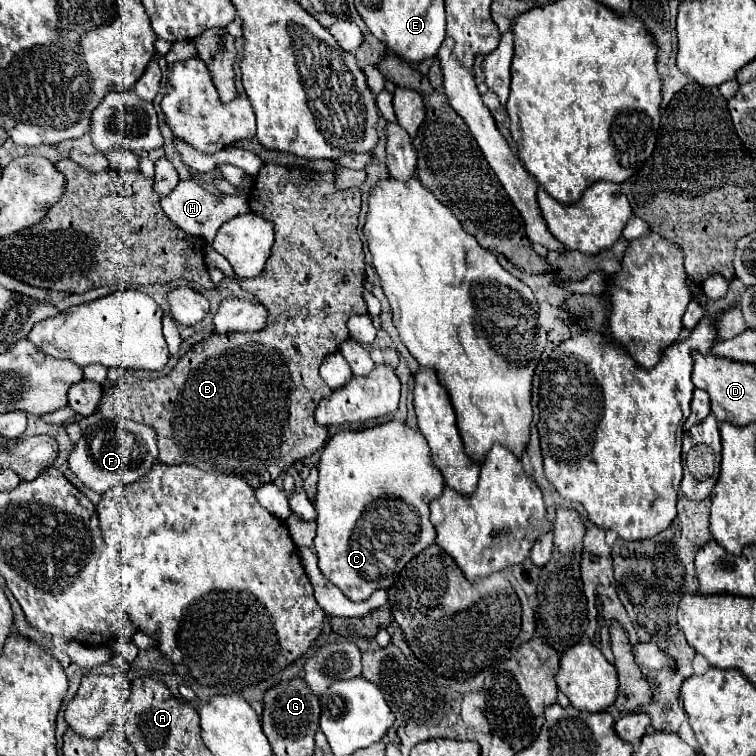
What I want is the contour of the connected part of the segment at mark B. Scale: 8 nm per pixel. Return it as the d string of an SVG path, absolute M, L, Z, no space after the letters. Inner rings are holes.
M266 164L258 172L250 192L250 208L276 226L276 244L264 272L256 278L239 281L242 288L268 308L268 326L252 334L214 332L194 344L170 374L144 380L122 378L112 390L102 394L98 412L104 418L120 416L154 428L158 436L158 460L166 466L190 464L202 470L234 474L252 488L258 488L274 482L296 460L324 446L328 428L316 424L314 410L332 388L320 378L318 368L324 356L336 352L348 338L346 320L352 314L366 314L366 302L362 298L364 250L356 232L360 214L358 188L338 190L332 172Z

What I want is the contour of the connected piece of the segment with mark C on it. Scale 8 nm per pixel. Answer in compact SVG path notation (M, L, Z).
M390 420L386 424L350 430L334 434L322 450L318 460L318 482L316 482L316 538L314 550L318 556L318 568L326 580L338 586L344 596L354 602L364 602L378 588L390 588L400 570L420 554L428 544L434 542L436 530L430 522L430 500L440 496L444 488L442 474L432 464L432 452L418 430Z

